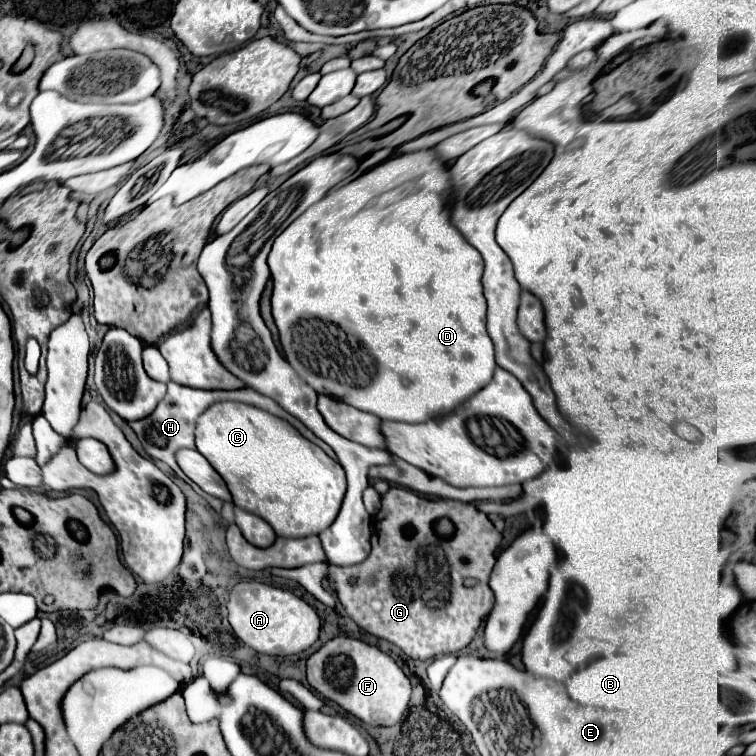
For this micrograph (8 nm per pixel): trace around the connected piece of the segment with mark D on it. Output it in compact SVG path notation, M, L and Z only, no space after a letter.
M420 149L420 151L410 151L402 153L396 157L390 157L388 161L382 161L380 165L372 167L370 171L362 173L354 181L336 187L328 191L316 205L306 209L298 219L294 219L274 241L272 251L268 255L268 265L274 281L274 291L272 291L272 315L280 333L280 343L284 349L284 355L288 363L294 369L300 369L304 373L304 361L298 359L298 353L292 349L292 327L300 319L322 319L322 321L332 321L344 329L344 333L352 333L352 337L360 337L364 345L368 345L368 351L378 361L378 377L372 381L368 387L360 389L344 389L344 393L336 393L336 399L360 409L368 411L380 419L390 419L390 421L406 421L406 423L420 423L430 419L430 415L436 413L450 413L454 411L460 403L464 403L468 397L478 393L488 381L492 379L492 373L496 369L496 359L494 359L494 345L490 341L490 335L486 331L486 301L482 295L482 269L484 261L480 261L480 253L464 241L462 233L450 223L450 207L448 207L448 191L450 191L450 173L446 163L438 157L434 149Z

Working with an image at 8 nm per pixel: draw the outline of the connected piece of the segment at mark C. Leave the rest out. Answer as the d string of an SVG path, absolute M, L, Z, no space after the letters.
M222 401L210 405L196 421L196 449L226 481L234 505L268 521L278 537L308 537L328 529L346 493L346 475L338 461L330 459L318 445L304 439L290 423L246 403Z

